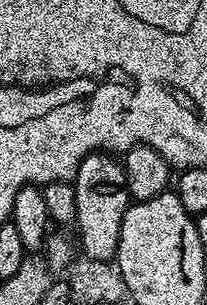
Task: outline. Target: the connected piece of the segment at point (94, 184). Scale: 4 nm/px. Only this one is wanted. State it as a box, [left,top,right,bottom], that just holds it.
[74,152,130,262]

